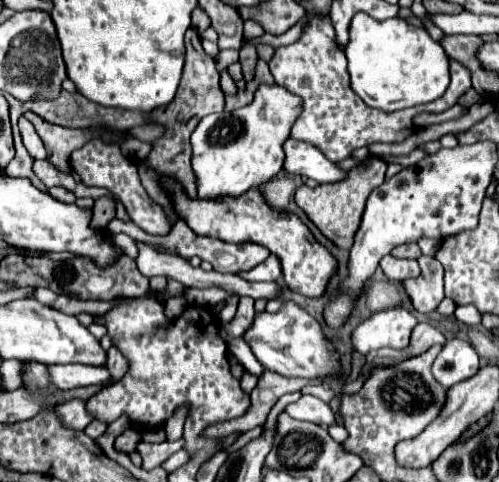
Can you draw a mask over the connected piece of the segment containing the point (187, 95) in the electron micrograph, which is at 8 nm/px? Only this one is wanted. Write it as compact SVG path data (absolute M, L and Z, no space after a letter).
M188 29L186 31L186 65L184 65L184 73L182 73L178 93L176 93L172 103L152 111L154 123L162 123L166 127L166 133L164 133L162 139L154 141L152 153L140 165L140 179L142 179L144 189L150 193L150 197L154 201L158 201L166 209L166 213L170 215L172 221L176 221L176 213L174 213L174 207L172 207L172 199L162 191L160 177L170 175L170 177L178 179L182 183L182 187L186 189L188 197L192 197L192 199L196 197L198 189L196 189L196 177L194 177L194 169L192 169L190 135L192 135L192 131L196 129L196 125L200 123L202 117L216 113L216 111L222 111L222 109L224 109L224 93L220 89L220 83L218 83L216 63L210 55L204 53L198 33L194 29Z

